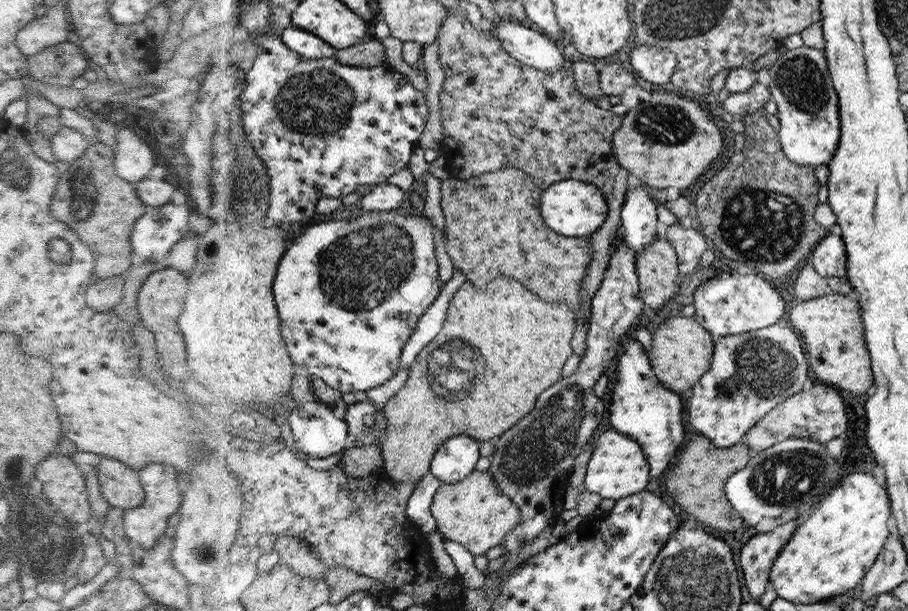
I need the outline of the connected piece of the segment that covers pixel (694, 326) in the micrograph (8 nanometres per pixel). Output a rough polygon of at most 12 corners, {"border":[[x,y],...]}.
{"border":[[676,311],[648,355],[658,379],[682,393],[710,370],[715,337]]}

